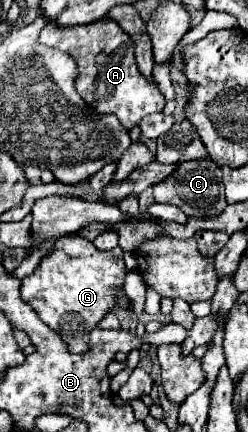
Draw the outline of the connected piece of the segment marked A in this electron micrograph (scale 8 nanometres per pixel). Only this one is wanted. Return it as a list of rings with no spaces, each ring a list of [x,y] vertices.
[[[96,20],[96,24],[80,24],[72,28],[46,24],[40,32],[40,42],[68,52],[78,62],[80,74],[76,78],[76,90],[80,96],[98,112],[116,114],[126,130],[138,124],[146,114],[164,110],[164,94],[154,80],[140,74],[134,58],[134,42],[114,20]]]

